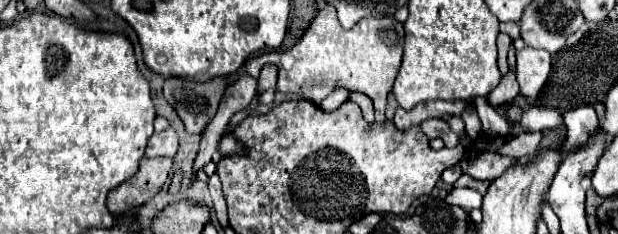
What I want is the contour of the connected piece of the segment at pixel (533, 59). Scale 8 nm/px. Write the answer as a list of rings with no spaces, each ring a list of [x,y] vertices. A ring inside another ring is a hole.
[[[524,47],[516,53],[516,77],[522,95],[536,99],[552,71],[552,57],[544,49]]]

